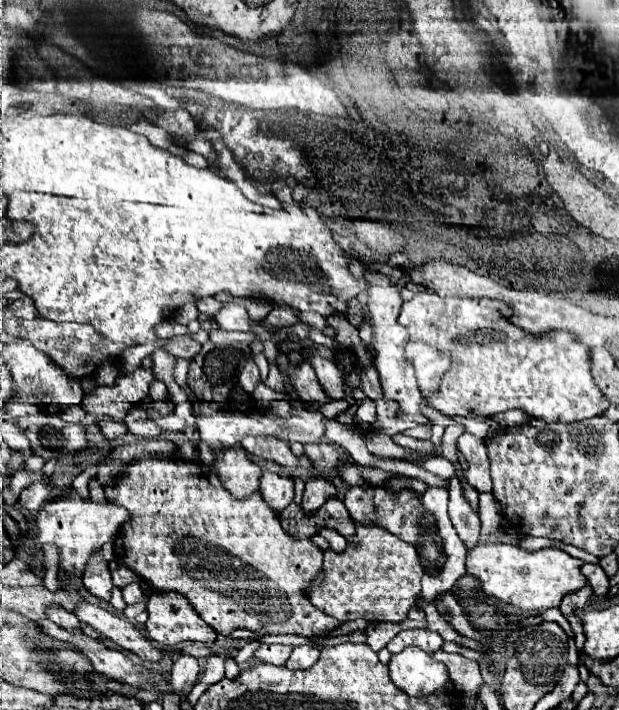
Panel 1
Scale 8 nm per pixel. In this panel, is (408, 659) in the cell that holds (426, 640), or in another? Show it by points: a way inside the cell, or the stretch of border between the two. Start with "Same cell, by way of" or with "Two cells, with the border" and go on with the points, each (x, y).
Two cells, with the border (392, 655), (399, 654), (399, 652), (409, 648), (409, 646), (418, 646), (427, 654), (432, 655)

